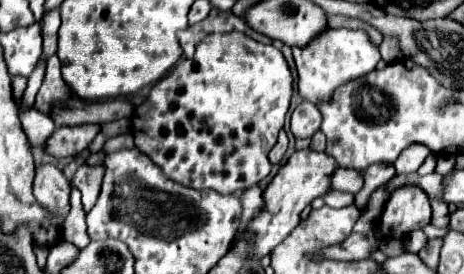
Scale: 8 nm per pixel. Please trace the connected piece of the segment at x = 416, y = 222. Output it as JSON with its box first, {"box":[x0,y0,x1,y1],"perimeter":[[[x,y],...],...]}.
{"box":[380,187,432,239],"perimeter":[[[402,187],[384,205],[380,231],[384,239],[406,239],[414,229],[424,229],[432,219],[428,195],[418,187]]]}

